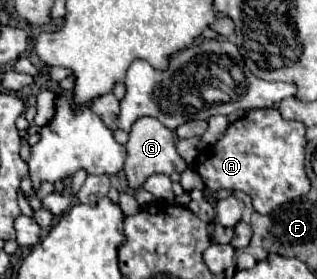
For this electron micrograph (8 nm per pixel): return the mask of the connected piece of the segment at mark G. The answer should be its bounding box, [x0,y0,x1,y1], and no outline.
[124,117,190,191]

